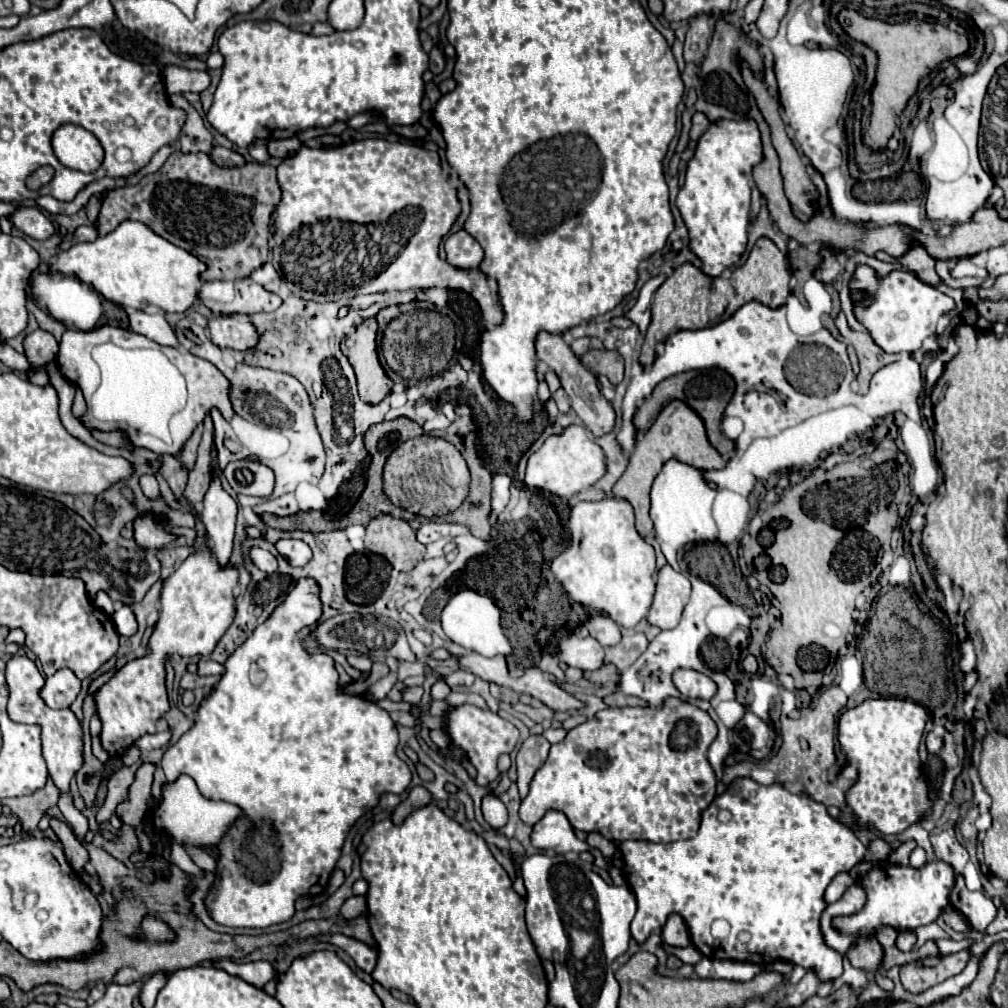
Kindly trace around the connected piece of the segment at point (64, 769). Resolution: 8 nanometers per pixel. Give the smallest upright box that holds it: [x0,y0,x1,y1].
[5,656,89,840]

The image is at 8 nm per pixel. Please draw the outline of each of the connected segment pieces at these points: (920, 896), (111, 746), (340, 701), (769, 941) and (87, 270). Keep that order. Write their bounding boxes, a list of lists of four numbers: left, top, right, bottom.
[[835,860,955,936],[93,548,237,756],[161,578,411,928],[621,778,867,980],[51,220,207,312]]

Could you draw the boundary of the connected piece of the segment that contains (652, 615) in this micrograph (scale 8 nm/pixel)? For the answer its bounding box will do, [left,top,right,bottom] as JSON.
[647,564,691,630]

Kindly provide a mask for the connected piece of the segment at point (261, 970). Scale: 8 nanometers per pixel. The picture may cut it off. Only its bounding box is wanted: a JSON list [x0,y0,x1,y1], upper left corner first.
[215,960,273,988]

